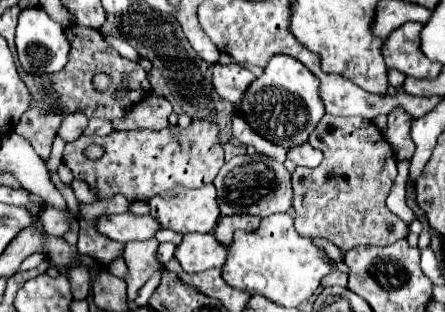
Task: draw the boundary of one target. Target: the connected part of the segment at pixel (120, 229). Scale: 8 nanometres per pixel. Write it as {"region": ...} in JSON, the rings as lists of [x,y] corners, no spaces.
{"region":[[[106,215],[96,219],[96,231],[110,237],[112,241],[128,243],[136,239],[152,239],[160,225],[150,215]]]}

